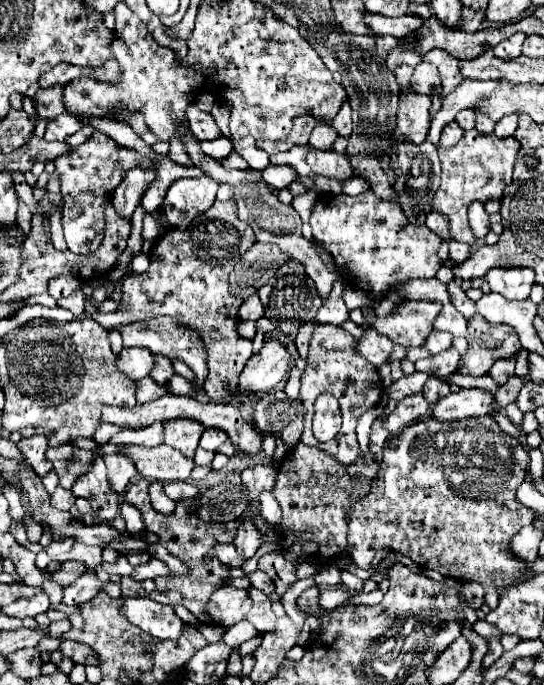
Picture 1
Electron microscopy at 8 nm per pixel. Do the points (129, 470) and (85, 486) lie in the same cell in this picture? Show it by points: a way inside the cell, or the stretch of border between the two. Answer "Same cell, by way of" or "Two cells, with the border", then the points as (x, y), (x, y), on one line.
Two cells, with the border (103, 458), (104, 463), (107, 467), (107, 476), (109, 484), (111, 484), (111, 490), (113, 490), (113, 492), (116, 492), (119, 496), (122, 496)

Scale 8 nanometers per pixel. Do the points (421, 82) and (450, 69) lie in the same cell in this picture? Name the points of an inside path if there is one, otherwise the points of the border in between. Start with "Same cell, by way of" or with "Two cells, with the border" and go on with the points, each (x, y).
Two cells, with the border (423, 60), (427, 61), (428, 63), (434, 64), (438, 68), (441, 82), (443, 82), (444, 95)

